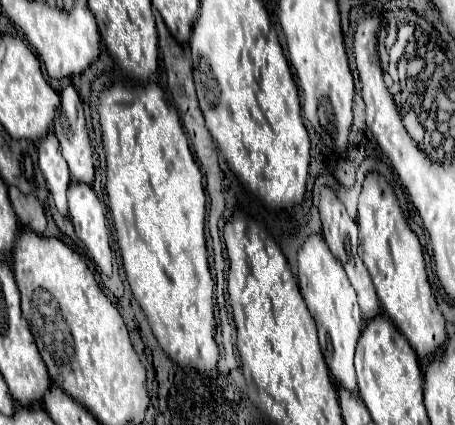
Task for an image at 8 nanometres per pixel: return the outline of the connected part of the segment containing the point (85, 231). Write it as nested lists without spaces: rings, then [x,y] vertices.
[[[69,185],[69,217],[75,227],[75,235],[87,247],[93,263],[105,273],[113,271],[113,251],[109,245],[109,223],[105,217],[105,205],[97,199],[91,185]]]

